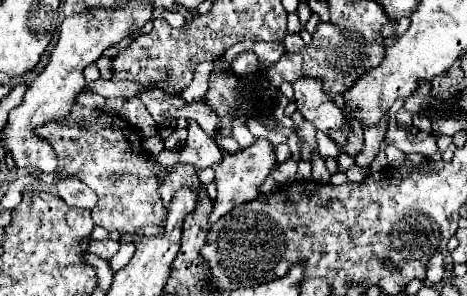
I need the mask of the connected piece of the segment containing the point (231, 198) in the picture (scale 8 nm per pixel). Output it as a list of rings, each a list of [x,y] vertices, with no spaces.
[[[260,138],[254,146],[246,148],[244,152],[226,154],[224,160],[222,160],[222,164],[214,166],[214,174],[216,174],[216,178],[214,178],[214,182],[216,182],[216,202],[214,202],[214,208],[210,212],[208,224],[212,226],[218,218],[222,218],[224,214],[228,214],[234,206],[256,200],[260,196],[262,182],[266,180],[266,176],[274,168],[274,162],[276,162],[274,146],[268,140],[264,140],[264,138]]]

